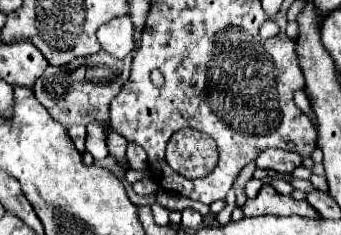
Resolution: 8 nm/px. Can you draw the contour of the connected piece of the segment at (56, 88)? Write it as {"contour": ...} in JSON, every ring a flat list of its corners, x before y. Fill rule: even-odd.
{"contour":[[137,49,127,59,115,59,105,51,89,57,77,57,61,67,47,67,43,77,33,85,37,101,53,115,53,121,65,129,71,125,89,125,91,121,109,121,109,103,129,79,129,65]]}

